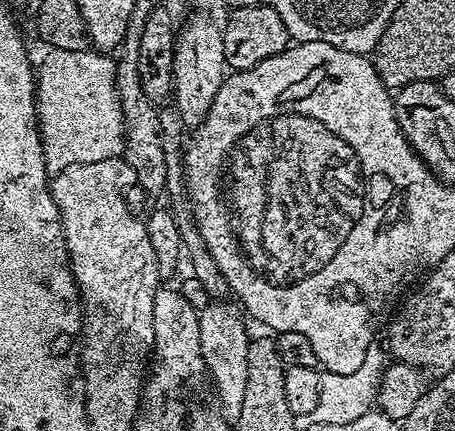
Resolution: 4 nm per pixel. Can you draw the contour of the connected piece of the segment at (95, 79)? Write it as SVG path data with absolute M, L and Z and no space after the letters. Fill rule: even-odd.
M51 47L45 52L36 68L35 98L38 102L39 134L47 173L53 176L69 165L121 157L125 151L125 122L122 102L115 86L115 59L87 49L69 51Z

